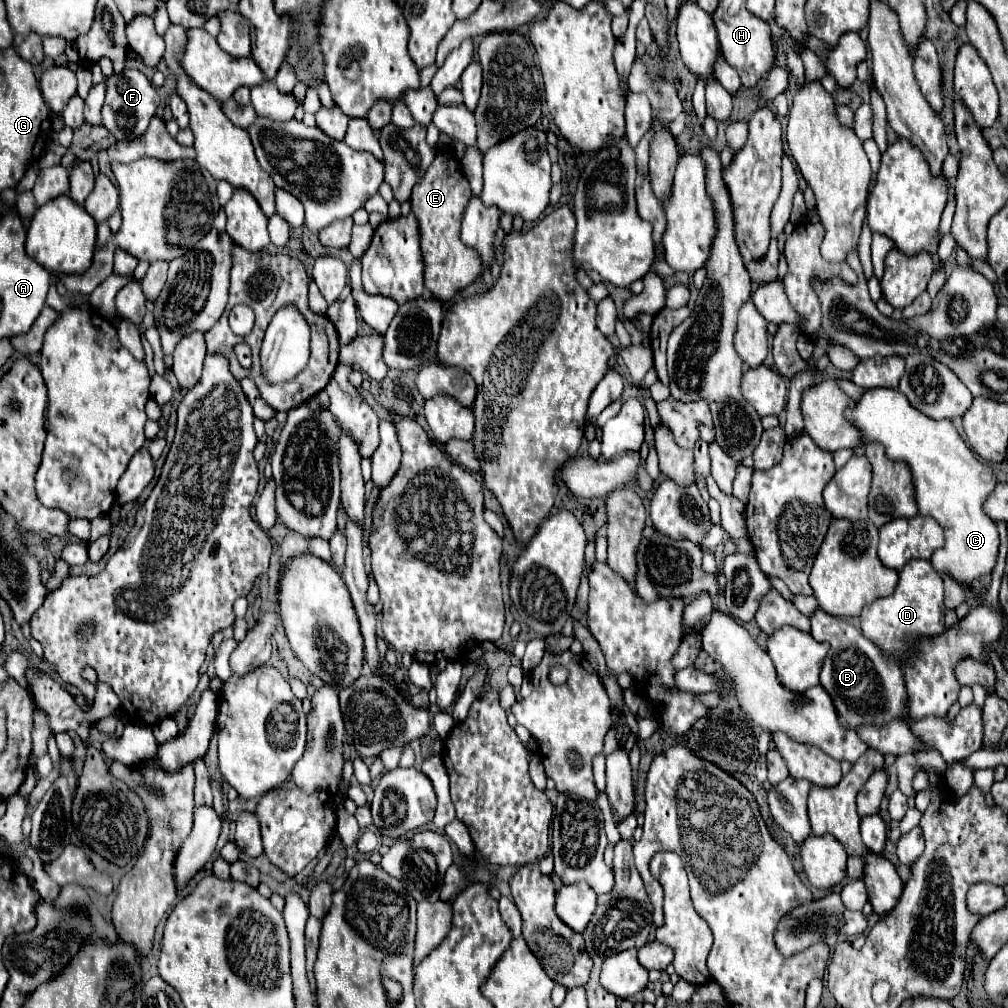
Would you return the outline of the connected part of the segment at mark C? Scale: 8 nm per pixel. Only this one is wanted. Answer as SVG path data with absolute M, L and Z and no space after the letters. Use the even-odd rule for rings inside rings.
M897 389L865 391L861 401L853 409L847 409L847 417L863 431L865 443L879 441L889 459L905 461L911 467L919 515L933 517L945 531L945 545L935 551L931 565L939 573L953 577L959 585L965 585L979 599L991 585L991 571L999 551L997 527L983 511L983 503L997 485L993 469L973 455L953 421L929 419L921 411L915 411ZM917 489L923 489L923 495L917 495ZM927 489L931 489L931 495L925 493Z

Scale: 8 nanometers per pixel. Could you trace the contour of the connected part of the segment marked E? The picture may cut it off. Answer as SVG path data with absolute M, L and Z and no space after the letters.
M443 149L437 153L435 161L427 169L427 175L421 179L419 185L415 185L415 191L411 195L411 211L417 217L419 223L419 235L423 241L423 261L425 261L425 287L431 291L431 295L447 303L471 285L481 271L479 257L471 247L465 247L461 243L459 231L465 207L471 199L471 187L467 179L461 173L459 161L453 157L449 149Z

